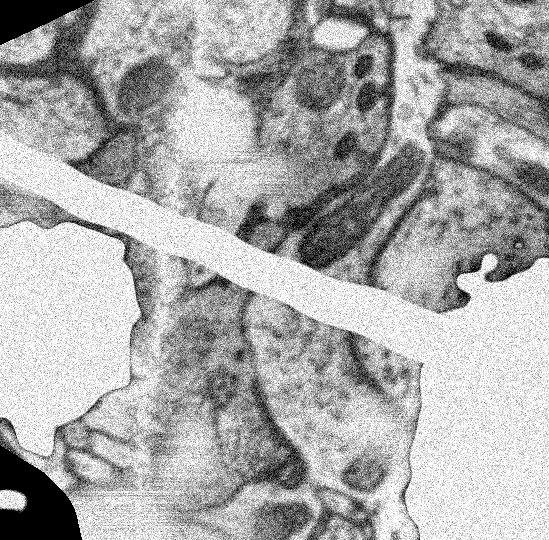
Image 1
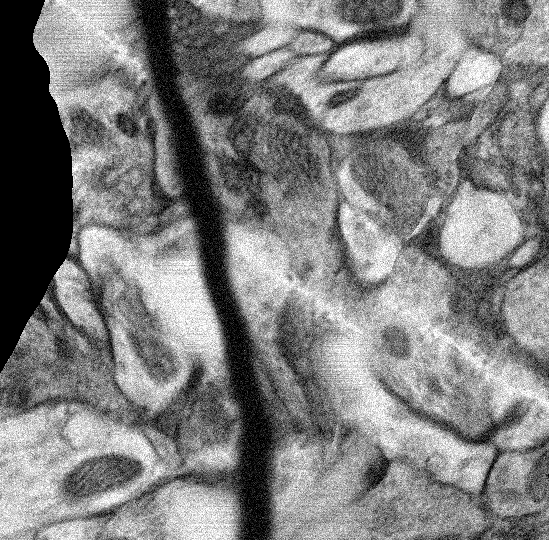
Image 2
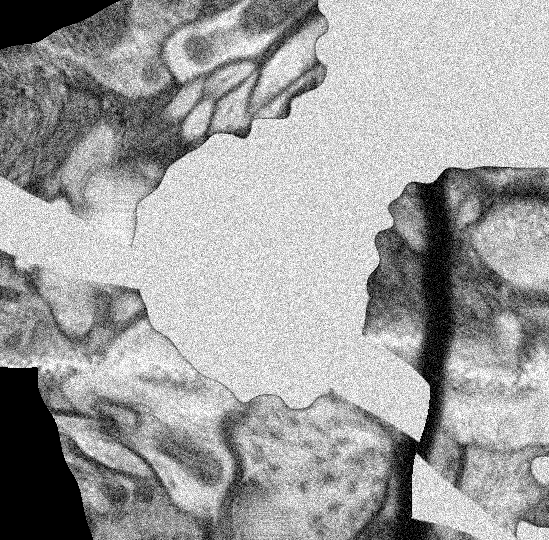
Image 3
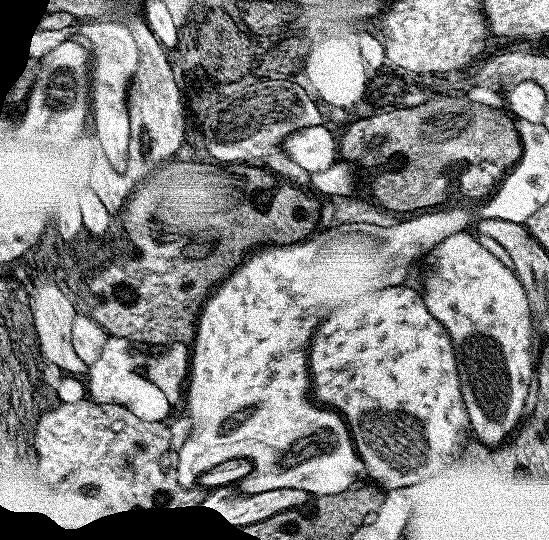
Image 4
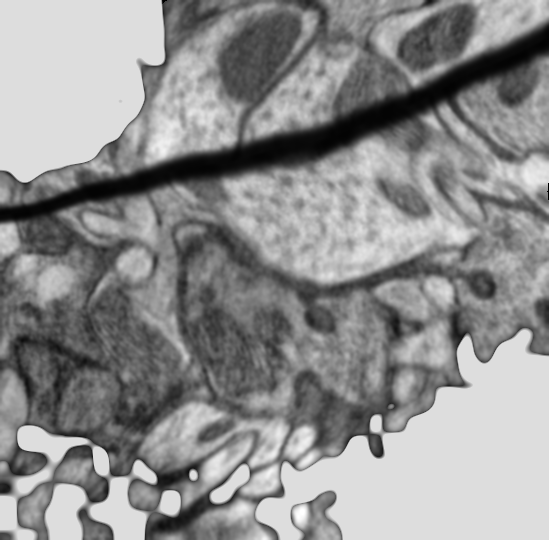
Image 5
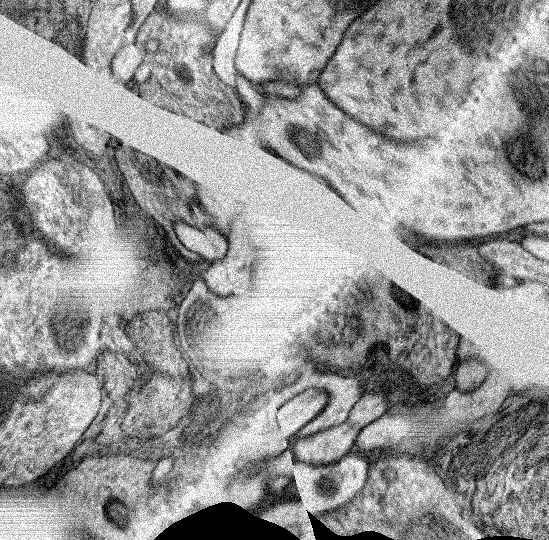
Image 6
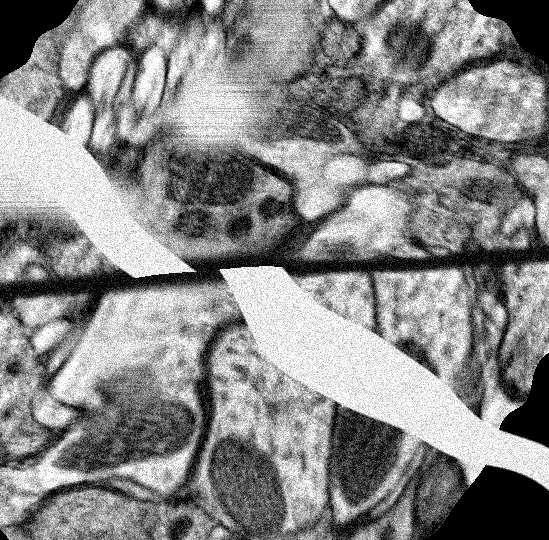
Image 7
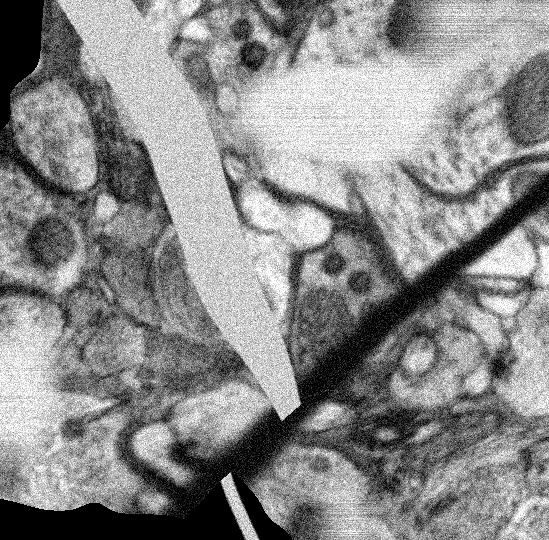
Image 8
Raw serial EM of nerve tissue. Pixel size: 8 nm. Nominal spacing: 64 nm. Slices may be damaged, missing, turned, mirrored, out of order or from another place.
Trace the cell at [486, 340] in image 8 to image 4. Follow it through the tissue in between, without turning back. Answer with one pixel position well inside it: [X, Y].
[166, 372]

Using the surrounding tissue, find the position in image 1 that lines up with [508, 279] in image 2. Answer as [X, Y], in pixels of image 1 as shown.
[241, 68]

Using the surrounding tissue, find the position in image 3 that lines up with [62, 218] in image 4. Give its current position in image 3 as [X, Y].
[170, 105]

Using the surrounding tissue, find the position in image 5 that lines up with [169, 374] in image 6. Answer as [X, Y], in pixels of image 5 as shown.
[92, 362]

